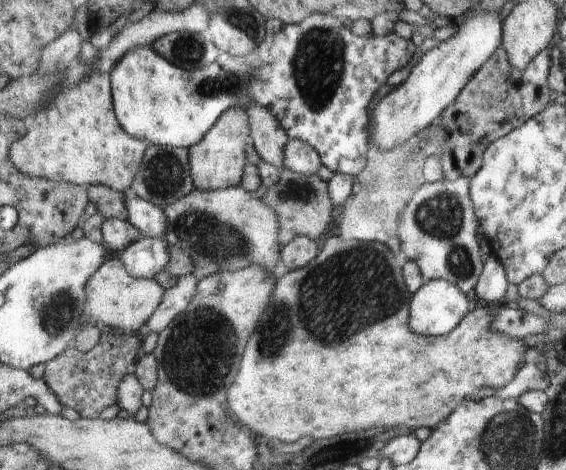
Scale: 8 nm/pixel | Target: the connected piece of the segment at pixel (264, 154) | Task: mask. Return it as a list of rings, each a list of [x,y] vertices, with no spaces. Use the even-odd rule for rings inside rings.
[[[252,102],[248,107],[251,144],[264,162],[284,168],[288,134],[264,106]]]

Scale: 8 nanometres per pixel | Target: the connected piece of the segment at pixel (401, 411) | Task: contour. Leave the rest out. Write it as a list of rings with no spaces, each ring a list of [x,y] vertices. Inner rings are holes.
[[[334,235],[327,237],[318,256],[307,266],[290,270],[276,280],[270,304],[244,348],[240,370],[226,394],[228,408],[241,427],[269,443],[275,439],[293,443],[302,436],[318,440],[392,424],[432,430],[442,420],[447,420],[460,402],[472,398],[478,388],[500,389],[512,382],[518,368],[524,364],[527,340],[490,330],[490,306],[466,312],[465,319],[448,338],[436,338],[432,342],[428,348],[432,358],[424,358],[426,338],[408,328],[408,304],[413,294],[404,280],[392,252],[380,241],[345,240]],[[430,364],[432,370],[440,370],[444,376],[440,374],[434,378],[434,374],[430,374]]]

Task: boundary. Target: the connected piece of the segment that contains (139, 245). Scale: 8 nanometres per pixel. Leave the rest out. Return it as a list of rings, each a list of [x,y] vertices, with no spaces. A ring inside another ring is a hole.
[[[142,237],[124,249],[121,261],[130,276],[155,278],[168,264],[167,240]]]

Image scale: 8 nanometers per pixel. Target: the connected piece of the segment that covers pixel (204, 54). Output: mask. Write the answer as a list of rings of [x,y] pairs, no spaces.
[[[185,31],[162,36],[151,48],[173,66],[188,71],[212,64],[220,53],[207,35]]]

